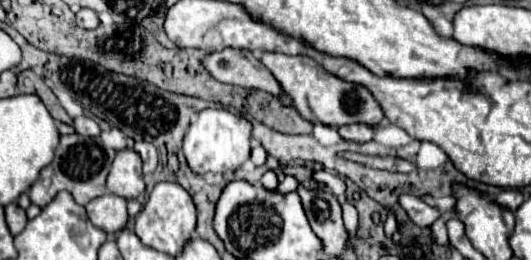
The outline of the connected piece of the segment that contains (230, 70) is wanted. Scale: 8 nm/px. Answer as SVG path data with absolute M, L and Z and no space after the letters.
M225 48L221 52L213 52L203 60L209 74L225 84L241 86L241 88L255 88L279 96L285 106L293 106L291 98L283 92L281 84L273 78L273 74L257 60L251 50L237 50Z

